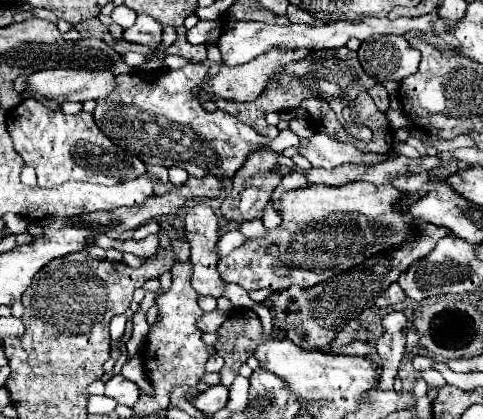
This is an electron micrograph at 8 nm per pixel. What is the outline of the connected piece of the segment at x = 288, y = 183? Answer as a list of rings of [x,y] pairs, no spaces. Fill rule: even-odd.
[[[298,173],[285,176],[272,194],[272,202],[275,210],[280,213],[280,197],[283,192],[302,187],[307,184],[307,178]]]

